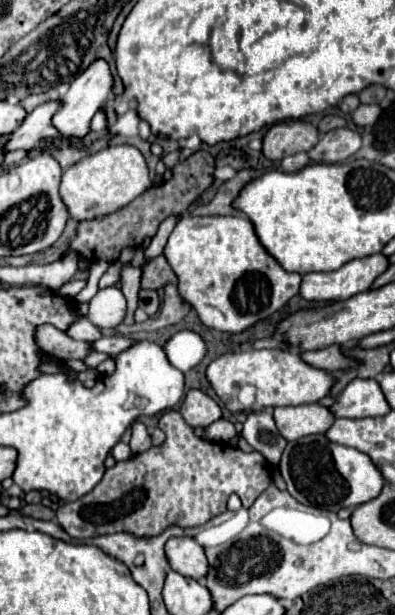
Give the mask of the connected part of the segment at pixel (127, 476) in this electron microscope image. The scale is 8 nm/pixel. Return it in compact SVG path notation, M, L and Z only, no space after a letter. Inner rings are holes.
M166 411L160 417L160 429L166 431L166 441L160 447L150 447L144 453L134 455L128 461L116 463L112 469L106 469L104 479L84 497L64 503L56 517L60 527L76 539L88 539L96 535L106 535L106 533L134 533L138 537L146 535L158 535L170 525L180 525L180 527L198 527L210 521L212 517L220 515L226 511L226 501L233 493L237 494L246 509L254 503L254 499L272 483L270 481L270 467L266 459L252 451L244 453L240 449L234 449L232 445L224 443L212 443L198 439L192 431L192 427L182 419L178 411Z

